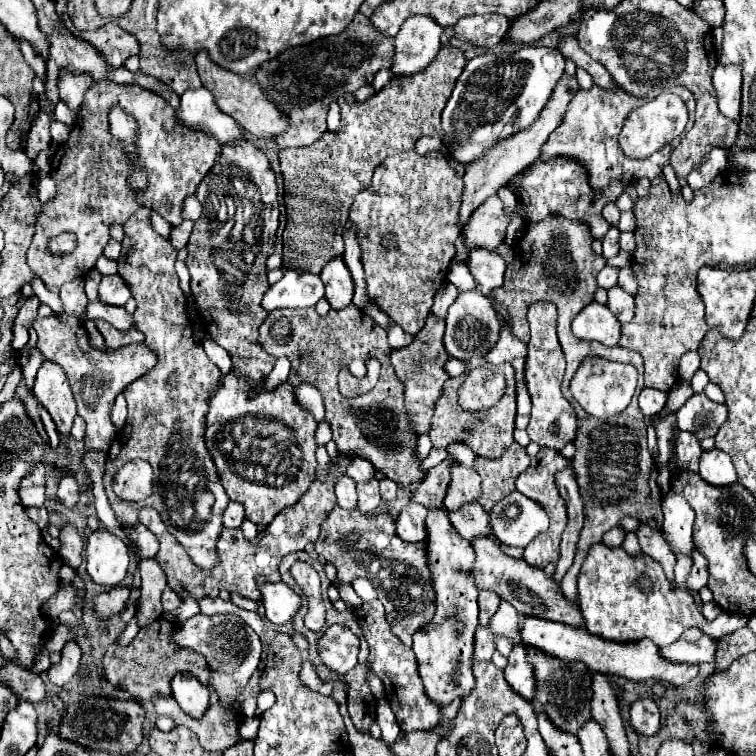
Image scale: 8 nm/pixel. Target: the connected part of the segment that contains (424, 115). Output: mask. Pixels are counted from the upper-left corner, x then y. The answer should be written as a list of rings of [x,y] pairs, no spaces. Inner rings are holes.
[[[442,45],[436,59],[416,75],[394,77],[382,91],[362,103],[340,101],[342,125],[336,133],[324,133],[310,147],[280,149],[284,175],[284,201],[288,223],[284,231],[284,267],[320,273],[322,267],[344,253],[342,233],[348,225],[354,195],[370,185],[372,173],[386,157],[410,151],[424,137],[442,137],[440,113],[466,65],[464,51]]]

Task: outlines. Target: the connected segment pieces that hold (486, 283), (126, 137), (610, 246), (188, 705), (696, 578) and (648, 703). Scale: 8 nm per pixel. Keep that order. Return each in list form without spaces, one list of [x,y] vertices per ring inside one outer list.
[[[488,249],[470,251],[468,269],[476,277],[480,291],[484,295],[490,295],[492,289],[504,285],[506,265],[504,265],[504,259],[500,257],[498,251],[488,251]]]
[[[114,107],[110,111],[110,133],[120,139],[124,143],[124,149],[128,153],[136,153],[136,147],[134,147],[134,137],[136,137],[136,123],[134,119],[124,113],[120,107]]]
[[[612,227],[612,229],[604,235],[602,247],[604,247],[604,257],[606,257],[606,259],[616,257],[616,255],[620,253],[620,243],[618,243],[618,239],[620,239],[620,231],[618,231],[616,227]]]
[[[176,673],[172,679],[172,695],[178,705],[192,717],[202,717],[208,709],[208,687],[190,673]]]
[[[694,551],[692,559],[694,559],[694,565],[692,565],[690,577],[688,577],[688,581],[686,581],[686,587],[688,587],[692,593],[696,593],[696,591],[700,591],[700,589],[706,585],[706,581],[708,581],[708,561],[706,561],[698,551]]]
[[[654,697],[638,699],[630,707],[630,725],[638,735],[656,735],[660,729],[660,709]]]

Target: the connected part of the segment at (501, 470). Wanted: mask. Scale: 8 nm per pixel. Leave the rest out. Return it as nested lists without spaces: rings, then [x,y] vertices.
[[[512,443],[498,459],[478,457],[474,465],[474,469],[482,477],[482,497],[478,499],[478,503],[486,511],[492,511],[492,505],[514,491],[514,481],[528,469],[528,465],[530,457],[526,453],[526,447],[518,443]]]

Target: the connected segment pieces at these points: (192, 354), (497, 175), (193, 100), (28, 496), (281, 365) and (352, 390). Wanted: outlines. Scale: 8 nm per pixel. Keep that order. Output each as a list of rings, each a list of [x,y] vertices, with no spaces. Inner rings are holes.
[[[138,209],[124,223],[122,245],[124,247],[118,257],[118,275],[128,283],[136,299],[138,307],[132,317],[136,321],[136,329],[146,335],[144,343],[158,355],[158,365],[124,389],[124,397],[128,401],[128,419],[108,451],[110,461],[104,475],[106,495],[120,527],[136,525],[140,509],[154,507],[162,513],[170,533],[182,543],[190,559],[202,569],[212,569],[212,565],[216,565],[216,537],[220,537],[222,531],[222,513],[230,503],[222,485],[218,483],[216,467],[204,445],[206,399],[218,385],[220,369],[208,359],[204,347],[196,345],[196,339],[192,337],[186,295],[180,289],[180,279],[174,271],[178,251],[168,239],[154,231],[150,223],[150,209]],[[174,371],[178,373],[178,383],[166,385]],[[132,459],[148,461],[156,475],[154,493],[142,503],[124,501],[112,491],[112,477],[116,475],[116,469],[124,467],[124,463]],[[210,493],[216,497],[210,515],[192,515],[192,505],[196,507],[202,503],[202,499],[208,499]]]
[[[562,77],[560,83],[556,85],[548,105],[542,109],[540,117],[528,127],[528,129],[522,129],[520,133],[500,141],[494,149],[490,149],[482,159],[478,161],[472,161],[466,165],[466,171],[464,171],[464,193],[462,193],[462,205],[460,205],[460,229],[468,223],[468,217],[472,211],[476,211],[490,195],[494,195],[498,191],[498,187],[506,185],[514,175],[518,175],[520,171],[528,169],[532,165],[532,161],[536,161],[538,153],[540,153],[540,147],[542,143],[548,139],[548,135],[558,127],[558,123],[562,121],[564,113],[566,113],[566,105],[570,103],[572,95],[578,91],[578,83],[576,79],[570,79],[570,77]]]
[[[188,89],[180,97],[180,109],[176,111],[178,119],[192,129],[200,129],[208,133],[210,137],[216,137],[222,145],[228,145],[232,141],[244,139],[244,129],[236,125],[234,117],[228,117],[226,113],[220,113],[216,109],[212,93],[208,89]]]
[[[30,487],[30,489],[20,489],[22,501],[26,501],[26,507],[32,505],[44,505],[46,501],[46,487]]]
[[[280,357],[280,359],[276,361],[272,373],[266,377],[266,381],[264,381],[262,385],[264,385],[266,389],[274,389],[274,387],[278,387],[280,383],[284,383],[284,381],[288,379],[288,373],[290,373],[288,361],[286,361],[286,357]]]
[[[370,359],[368,363],[368,373],[364,379],[356,379],[354,375],[350,375],[348,369],[342,369],[340,375],[338,375],[338,385],[340,385],[340,391],[346,398],[353,398],[364,393],[368,393],[368,389],[372,389],[378,381],[378,375],[380,375],[380,363],[376,359]]]

